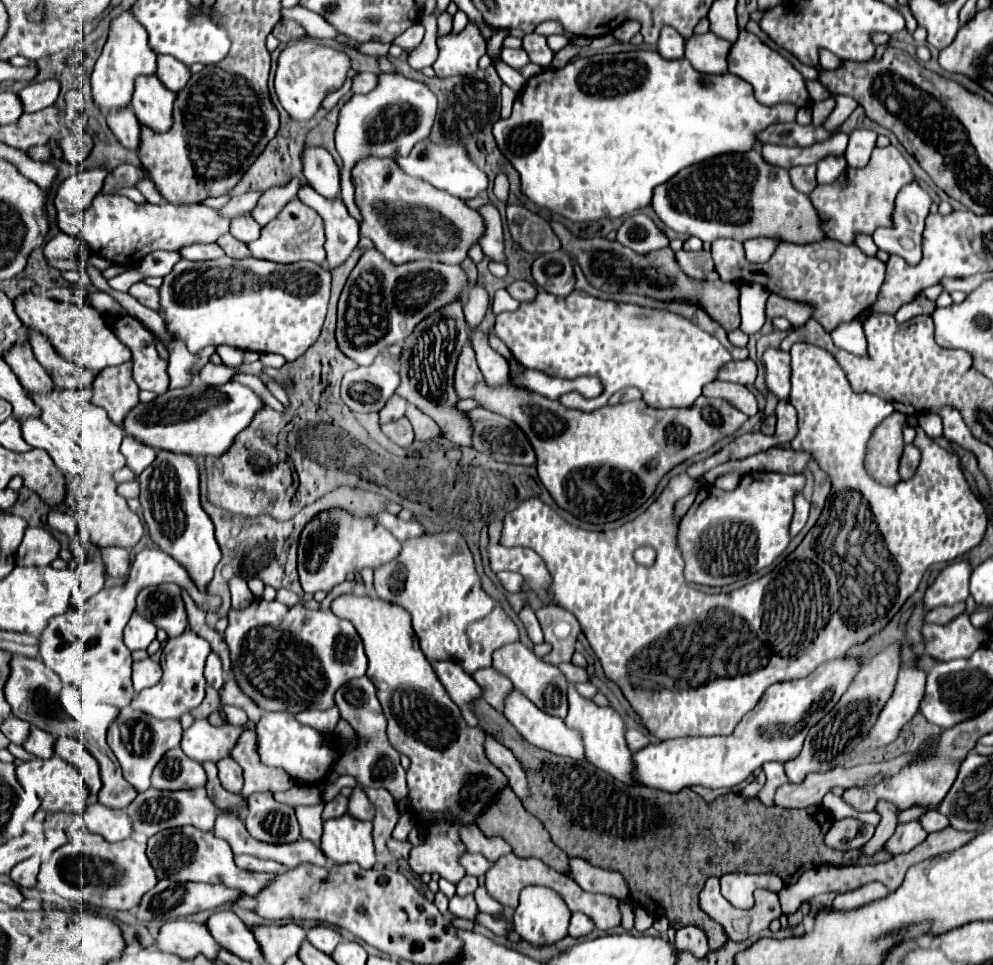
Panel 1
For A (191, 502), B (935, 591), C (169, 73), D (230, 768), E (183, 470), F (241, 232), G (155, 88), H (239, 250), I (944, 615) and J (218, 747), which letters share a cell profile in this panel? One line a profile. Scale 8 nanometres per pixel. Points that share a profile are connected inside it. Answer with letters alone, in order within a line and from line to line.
A E
B
C
D
F
G
H
I
J

